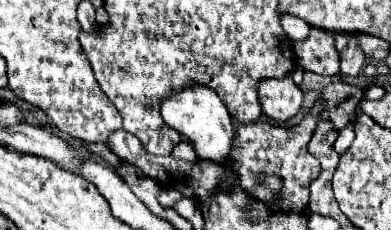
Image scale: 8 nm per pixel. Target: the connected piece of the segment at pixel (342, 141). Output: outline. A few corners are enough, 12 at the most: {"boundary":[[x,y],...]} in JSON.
{"boundary":[[354,122],[339,131],[334,150],[342,155],[355,138]]}

